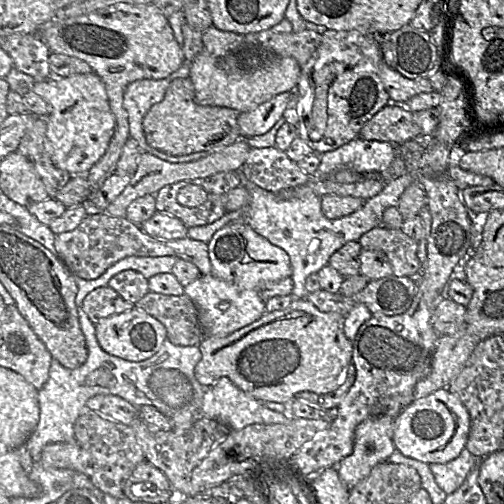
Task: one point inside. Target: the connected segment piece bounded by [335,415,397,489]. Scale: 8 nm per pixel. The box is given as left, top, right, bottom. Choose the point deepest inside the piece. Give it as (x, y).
(373, 438)

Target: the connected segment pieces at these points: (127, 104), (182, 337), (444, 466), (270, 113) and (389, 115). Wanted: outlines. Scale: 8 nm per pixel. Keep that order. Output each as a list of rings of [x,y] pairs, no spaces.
[[[186,62],[174,73],[164,79],[141,79],[131,82],[124,93],[123,107],[128,115],[130,138],[137,141],[142,152],[171,163],[195,162],[207,157],[210,152],[197,152],[186,156],[170,156],[150,147],[143,131],[143,118],[152,106],[161,102],[171,82],[177,78],[189,77],[189,64]]]
[[[148,292],[134,306],[160,321],[166,328],[167,340],[177,346],[196,346],[204,335],[198,319],[198,311],[192,300],[185,294],[180,296]]]
[[[464,448],[457,458],[447,463],[429,464],[429,467],[438,486],[449,495],[463,484],[478,461],[479,459]]]
[[[290,92],[276,95],[259,106],[240,113],[238,126],[242,138],[250,138],[267,133],[282,118],[290,100]]]
[[[386,105],[361,128],[359,138],[393,145],[411,139],[422,139],[413,112],[404,105]]]

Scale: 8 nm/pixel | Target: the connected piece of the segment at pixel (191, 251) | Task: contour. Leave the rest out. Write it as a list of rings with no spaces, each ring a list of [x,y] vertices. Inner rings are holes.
[[[89,213],[74,230],[57,234],[54,246],[65,267],[74,276],[84,280],[94,280],[119,260],[132,256],[175,256],[194,264],[202,275],[211,273],[207,243],[188,237],[177,240],[153,238],[126,218],[113,217],[106,213]]]

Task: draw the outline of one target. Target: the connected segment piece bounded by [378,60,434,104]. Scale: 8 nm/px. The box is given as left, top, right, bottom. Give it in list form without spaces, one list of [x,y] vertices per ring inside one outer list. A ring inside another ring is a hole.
[[[384,60],[378,64],[378,76],[390,101],[400,104],[406,104],[417,94],[434,91],[428,78],[406,78],[390,68]]]

